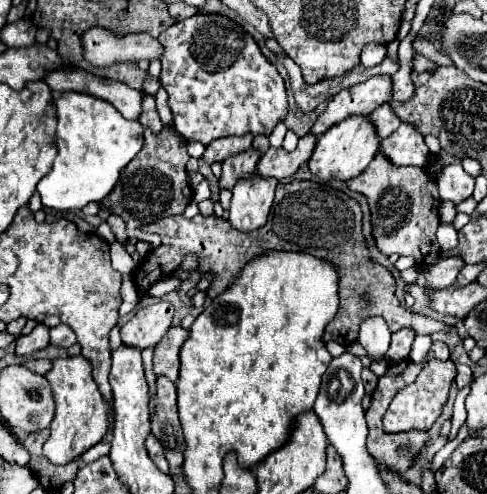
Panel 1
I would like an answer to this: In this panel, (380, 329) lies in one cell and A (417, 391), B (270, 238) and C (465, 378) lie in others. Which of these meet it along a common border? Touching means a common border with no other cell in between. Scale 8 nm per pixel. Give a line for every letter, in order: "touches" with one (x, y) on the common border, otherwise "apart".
A: apart
B: touches (374, 316)
C: apart

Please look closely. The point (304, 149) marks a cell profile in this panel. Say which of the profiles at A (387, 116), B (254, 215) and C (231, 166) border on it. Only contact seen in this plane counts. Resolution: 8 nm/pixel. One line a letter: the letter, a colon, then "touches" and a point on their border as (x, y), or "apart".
A: apart
B: touches (267, 176)
C: touches (257, 162)

